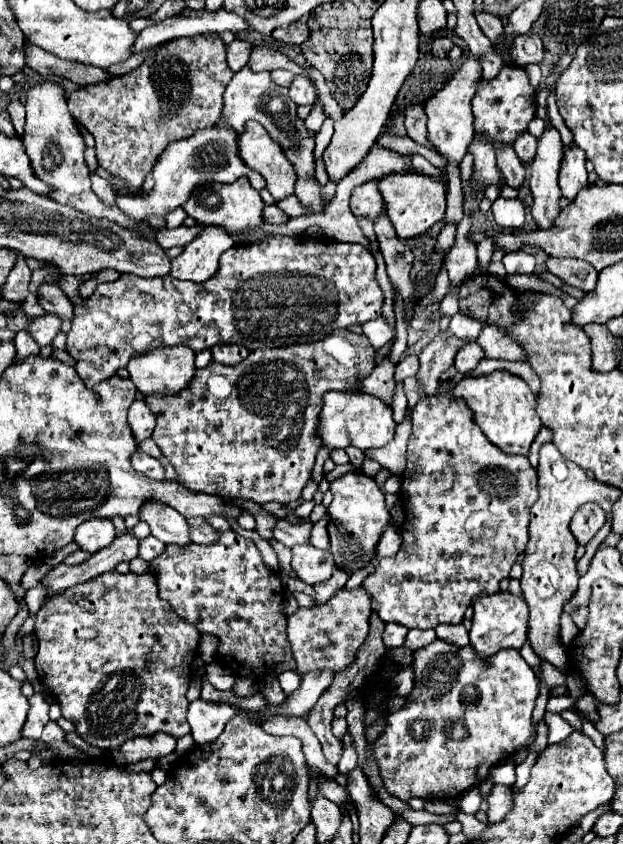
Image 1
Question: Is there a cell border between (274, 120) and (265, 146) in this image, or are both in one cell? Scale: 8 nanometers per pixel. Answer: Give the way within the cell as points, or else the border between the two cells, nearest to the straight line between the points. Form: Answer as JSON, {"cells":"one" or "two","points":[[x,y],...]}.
{"cells":"two","points":[[239,133],[246,130],[246,124],[249,121],[256,121],[268,131],[272,140],[277,142],[279,147],[282,147],[297,174],[293,195]]}

